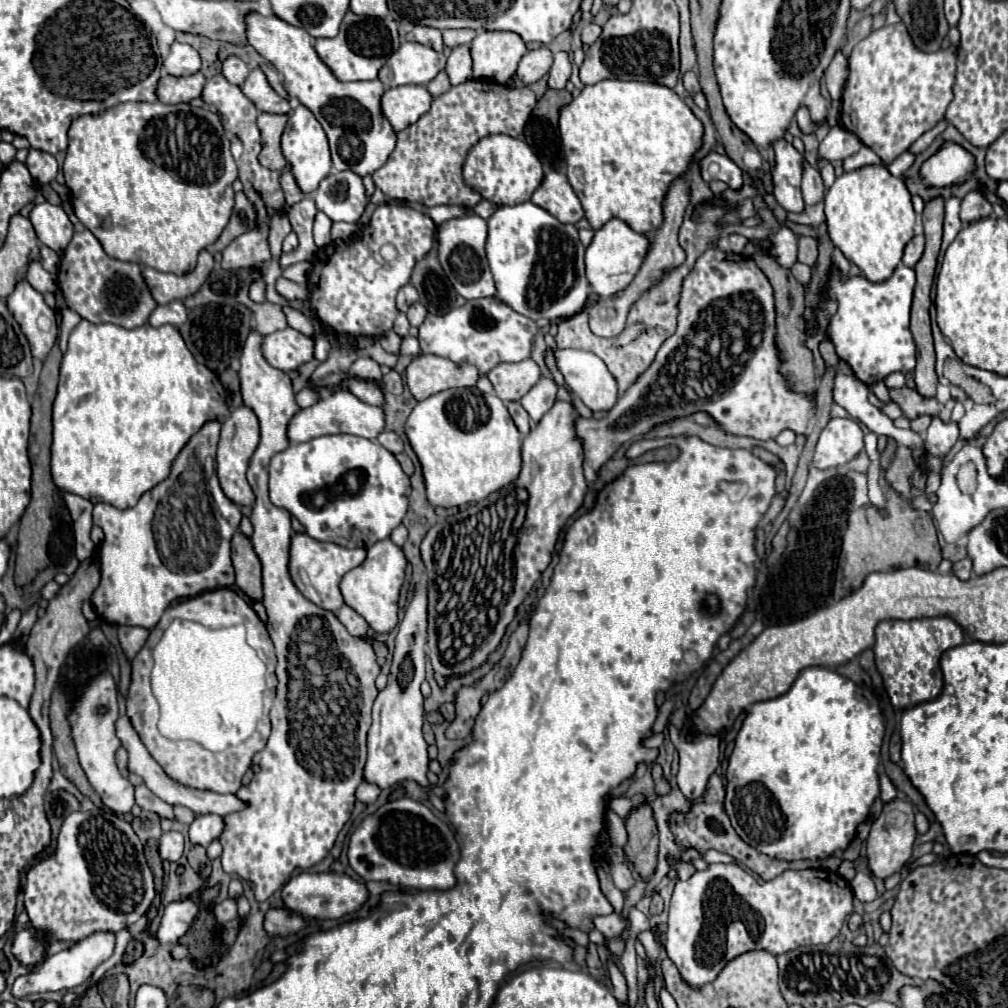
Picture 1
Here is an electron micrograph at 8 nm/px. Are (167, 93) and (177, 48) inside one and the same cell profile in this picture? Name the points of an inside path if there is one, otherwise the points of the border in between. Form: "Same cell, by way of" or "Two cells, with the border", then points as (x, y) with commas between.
Two cells, with the border (164, 73), (176, 77), (181, 77), (193, 75), (194, 73), (197, 73), (200, 70)

